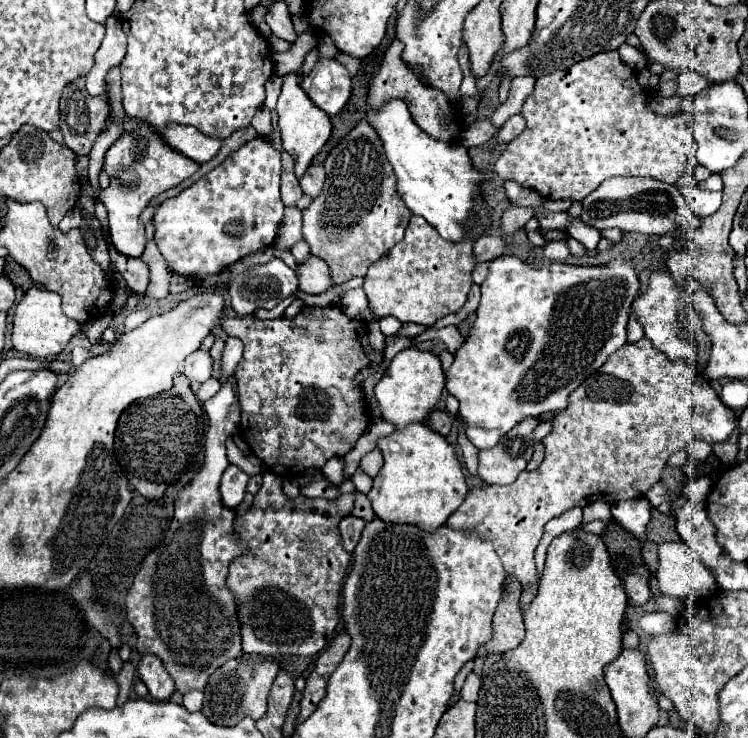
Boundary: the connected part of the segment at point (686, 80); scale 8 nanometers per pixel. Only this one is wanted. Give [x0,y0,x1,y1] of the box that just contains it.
[676,71,710,97]

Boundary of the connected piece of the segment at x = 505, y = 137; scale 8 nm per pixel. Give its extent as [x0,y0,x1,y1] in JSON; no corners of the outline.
[494,115,524,145]

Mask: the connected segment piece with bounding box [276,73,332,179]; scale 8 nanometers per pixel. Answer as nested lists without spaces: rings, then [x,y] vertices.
[[[294,73],[284,75],[284,85],[282,85],[282,93],[278,97],[278,105],[276,105],[276,113],[278,113],[278,125],[282,131],[282,145],[284,151],[288,151],[292,155],[292,159],[296,161],[296,173],[298,179],[306,173],[310,161],[314,159],[314,155],[324,147],[324,143],[330,137],[332,125],[330,125],[330,117],[320,111],[310,99],[308,95],[302,91],[300,81]]]

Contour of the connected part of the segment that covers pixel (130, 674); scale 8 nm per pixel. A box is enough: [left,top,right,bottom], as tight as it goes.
[116,661,134,705]

